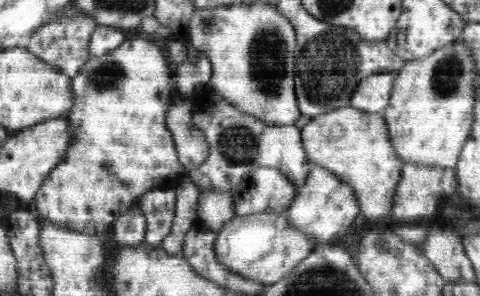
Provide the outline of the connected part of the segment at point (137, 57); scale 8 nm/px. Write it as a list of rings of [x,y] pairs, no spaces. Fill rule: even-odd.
[[[141,34],[124,40],[120,47],[106,55],[90,57],[71,82],[74,103],[66,118],[72,126],[72,142],[64,159],[51,170],[35,193],[33,201],[38,214],[50,223],[94,235],[110,231],[116,219],[137,206],[139,197],[148,190],[160,190],[169,179],[185,172],[177,157],[171,131],[166,126],[174,89],[174,68],[167,57],[166,45]]]

